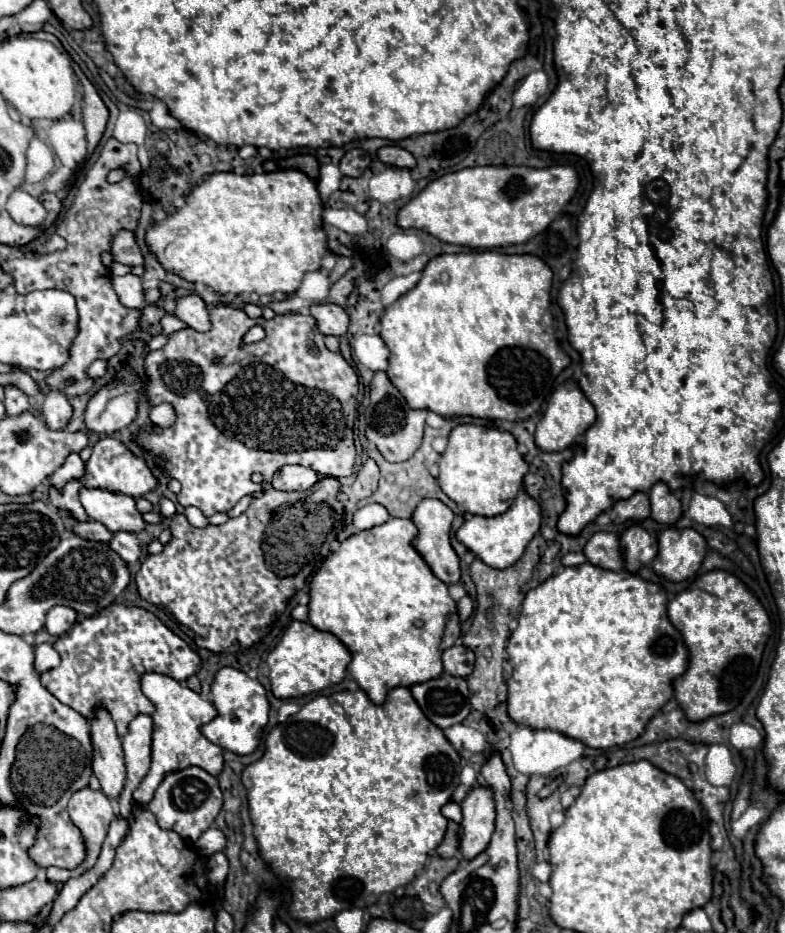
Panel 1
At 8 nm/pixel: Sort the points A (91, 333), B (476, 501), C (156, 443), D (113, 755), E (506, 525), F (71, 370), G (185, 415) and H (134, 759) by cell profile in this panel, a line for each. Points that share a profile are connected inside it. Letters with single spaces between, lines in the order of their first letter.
A F
B
C G
D
E
H

